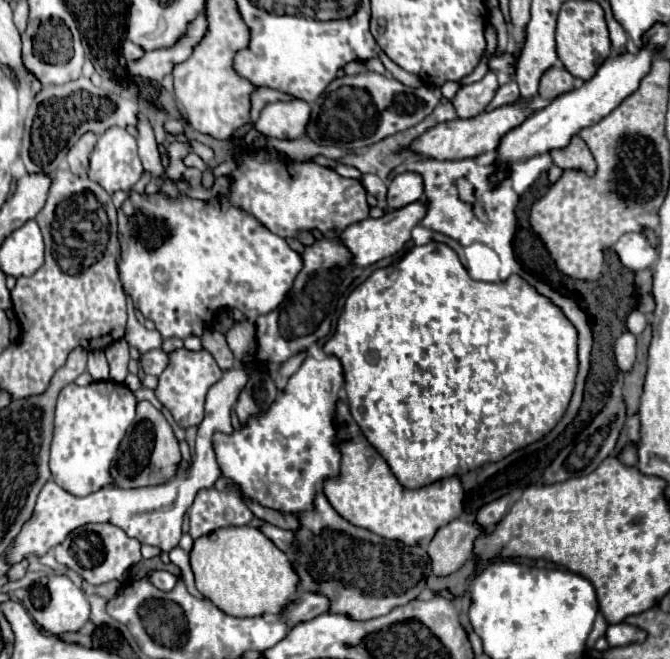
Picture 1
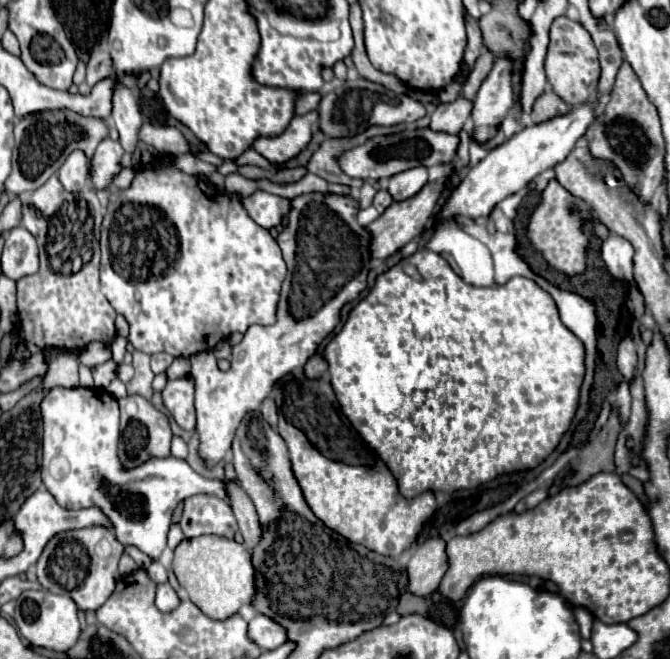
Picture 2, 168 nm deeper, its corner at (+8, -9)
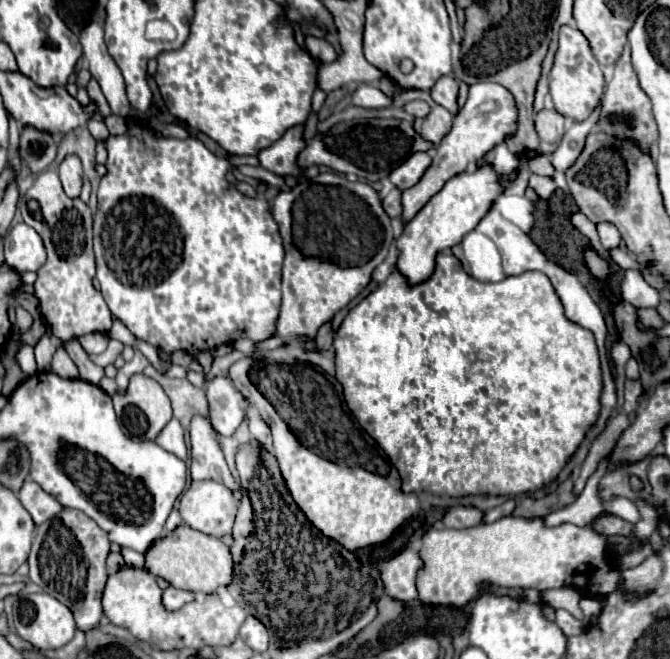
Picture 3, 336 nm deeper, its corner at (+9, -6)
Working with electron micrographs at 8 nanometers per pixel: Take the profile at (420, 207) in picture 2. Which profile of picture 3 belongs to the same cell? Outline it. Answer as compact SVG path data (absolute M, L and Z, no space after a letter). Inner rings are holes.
M478 82L470 86L466 104L458 110L454 116L452 130L442 138L438 144L438 152L430 164L430 168L424 172L420 182L402 194L402 206L404 206L404 220L412 220L418 210L436 194L442 190L442 186L454 178L456 174L466 172L468 164L474 160L482 160L494 146L502 144L508 134L516 130L516 100L512 98L512 92L504 86L496 86L492 82Z

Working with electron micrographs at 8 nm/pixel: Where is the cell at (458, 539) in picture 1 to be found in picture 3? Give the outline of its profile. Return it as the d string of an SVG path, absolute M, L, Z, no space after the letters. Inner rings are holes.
M402 550L392 560L388 560L382 570L380 578L384 582L384 590L390 598L400 602L412 602L418 598L416 592L416 574L422 566L422 560L418 558L416 550Z

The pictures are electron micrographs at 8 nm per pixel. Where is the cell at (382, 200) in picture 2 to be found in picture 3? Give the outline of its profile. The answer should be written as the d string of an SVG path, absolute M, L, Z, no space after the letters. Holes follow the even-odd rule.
M394 188L394 190L382 200L382 206L384 206L384 210L388 212L390 218L396 218L396 220L402 218L402 202L400 202L400 198L402 198L402 192Z

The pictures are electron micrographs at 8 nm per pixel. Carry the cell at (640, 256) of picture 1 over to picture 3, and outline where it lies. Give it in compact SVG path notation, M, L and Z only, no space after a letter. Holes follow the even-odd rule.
M600 222L600 224L596 224L596 230L598 230L598 236L600 236L604 248L620 246L622 238L620 238L620 232L616 226L612 226L610 222Z

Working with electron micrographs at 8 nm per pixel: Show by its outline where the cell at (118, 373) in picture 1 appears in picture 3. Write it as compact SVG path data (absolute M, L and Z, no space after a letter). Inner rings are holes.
M76 340L68 342L68 344L66 344L66 350L68 350L70 358L74 360L74 364L78 367L80 379L86 380L86 382L90 382L90 384L98 384L98 382L104 378L104 368L96 366L96 364L88 358L88 354L82 350L82 346L78 346Z

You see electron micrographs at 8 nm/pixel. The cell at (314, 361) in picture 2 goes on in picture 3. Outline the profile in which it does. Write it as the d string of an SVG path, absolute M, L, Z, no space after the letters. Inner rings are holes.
M326 322L324 326L320 326L318 334L316 334L316 344L320 350L328 350L332 346L334 334L332 334L332 322Z

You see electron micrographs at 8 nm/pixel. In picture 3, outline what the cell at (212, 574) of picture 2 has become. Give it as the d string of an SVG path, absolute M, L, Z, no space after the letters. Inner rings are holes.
M180 524L176 530L168 532L164 538L158 538L156 542L152 542L152 546L144 554L144 558L146 558L144 568L152 576L160 576L166 582L170 582L174 588L212 594L212 592L216 592L218 586L230 584L232 558L230 558L228 550L230 548L224 542L220 542L218 538Z

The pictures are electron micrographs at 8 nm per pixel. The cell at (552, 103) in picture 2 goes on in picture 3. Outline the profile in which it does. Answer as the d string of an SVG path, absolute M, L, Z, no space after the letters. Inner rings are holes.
M542 110L536 114L536 132L542 142L556 146L564 136L564 118L556 110Z

